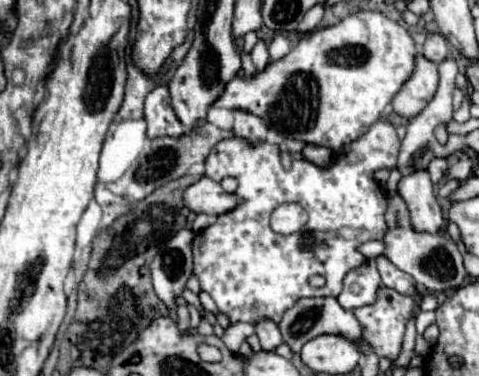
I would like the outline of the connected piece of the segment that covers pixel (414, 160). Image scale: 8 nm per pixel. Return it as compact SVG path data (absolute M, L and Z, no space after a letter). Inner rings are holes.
M447 57L445 61L439 63L439 87L437 87L437 93L435 97L429 101L429 105L413 119L409 119L409 125L407 125L407 135L405 139L401 141L401 151L399 151L399 161L397 161L397 169L403 173L403 175L409 175L409 171L415 171L417 167L427 167L429 161L435 157L435 155L441 155L441 157L447 157L449 151L439 145L439 141L435 139L433 135L433 129L439 125L439 123L447 123L451 121L453 117L453 105L451 105L451 97L453 97L453 89L455 89L455 75L457 75L457 63L453 57Z

